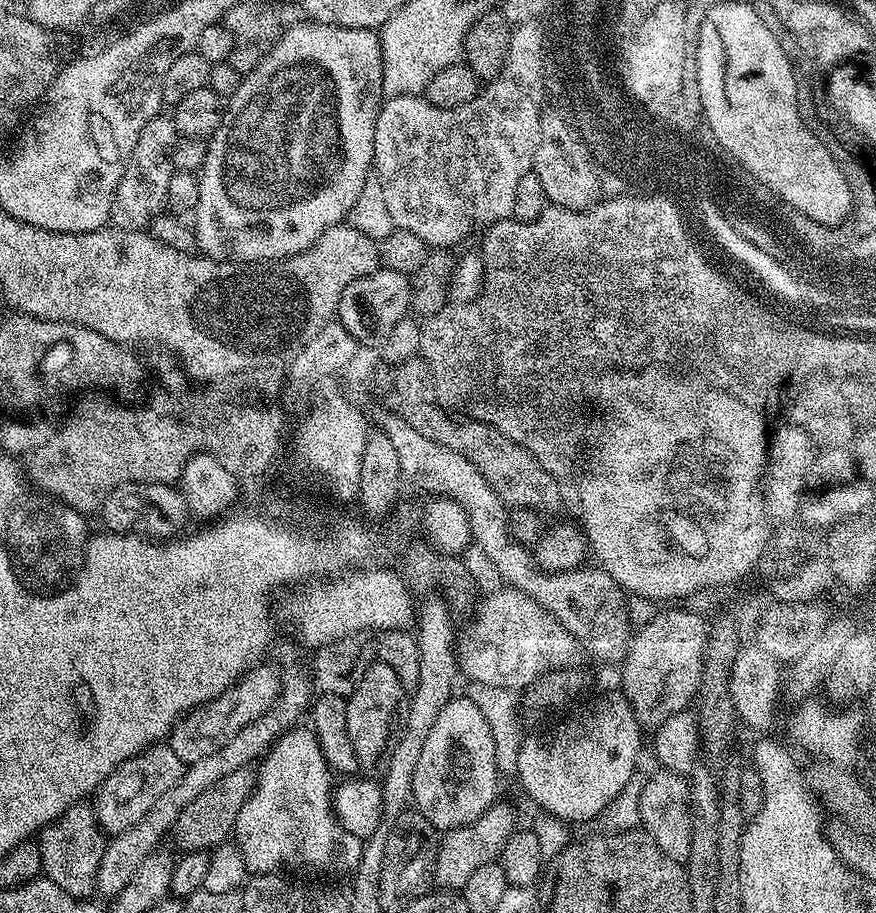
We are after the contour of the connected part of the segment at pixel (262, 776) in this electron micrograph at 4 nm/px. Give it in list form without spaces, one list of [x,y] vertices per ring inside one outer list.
[[[300,727],[284,731],[259,761],[256,785],[236,815],[234,843],[252,874],[272,874],[283,869],[280,868],[283,864],[297,864],[300,868],[313,868],[316,872],[355,873],[364,849],[361,837],[350,834],[336,816],[332,807],[334,773],[322,754],[316,733]]]

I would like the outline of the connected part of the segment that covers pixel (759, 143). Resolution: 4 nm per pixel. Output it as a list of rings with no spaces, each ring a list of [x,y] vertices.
[[[713,3],[701,22],[696,58],[705,120],[722,147],[734,154],[734,158],[745,160],[748,168],[757,172],[767,184],[772,184],[773,190],[780,192],[782,198],[793,200],[796,208],[804,208],[807,216],[817,216],[824,226],[843,223],[851,211],[851,196],[840,167],[836,165],[831,147],[812,136],[811,130],[804,125],[796,105],[796,92],[792,89],[796,84],[796,76],[792,73],[794,64],[782,52],[778,39],[754,14],[751,3]]]

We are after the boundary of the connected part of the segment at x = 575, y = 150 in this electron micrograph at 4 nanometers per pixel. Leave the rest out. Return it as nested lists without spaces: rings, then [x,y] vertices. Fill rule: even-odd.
[[[560,110],[548,111],[541,111],[540,114],[540,137],[534,150],[534,162],[530,165],[530,171],[542,182],[549,205],[579,212],[597,203],[601,195],[600,180],[596,177],[598,168],[593,155],[584,145],[584,140],[569,117]]]

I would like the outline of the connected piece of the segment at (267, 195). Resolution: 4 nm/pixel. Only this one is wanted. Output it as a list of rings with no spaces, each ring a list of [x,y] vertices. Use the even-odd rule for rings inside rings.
[[[311,18],[303,22],[305,24],[296,24],[293,28],[285,27],[280,33],[280,39],[267,49],[266,54],[261,55],[256,69],[249,76],[241,79],[238,90],[234,90],[234,94],[227,97],[218,130],[207,141],[206,162],[200,167],[198,173],[200,189],[194,209],[194,217],[196,216],[194,231],[199,251],[205,256],[212,257],[213,260],[271,262],[306,250],[326,229],[341,223],[347,217],[354,202],[358,202],[358,194],[362,194],[362,186],[366,178],[373,171],[374,126],[384,93],[380,37],[371,28],[347,28],[333,24],[320,24]]]

